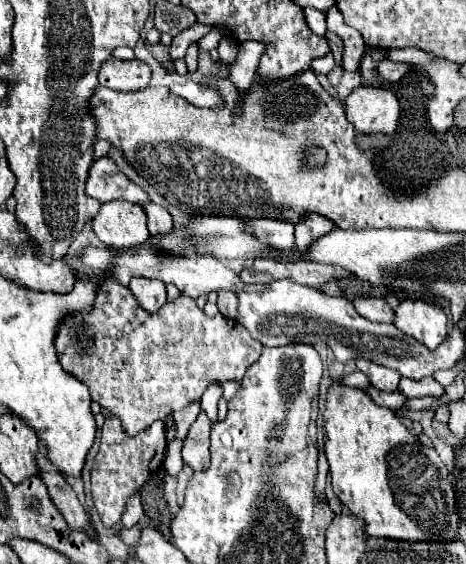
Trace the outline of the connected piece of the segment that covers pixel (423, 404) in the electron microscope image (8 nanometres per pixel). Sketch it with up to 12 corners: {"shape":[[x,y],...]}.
{"shape":[[411,398],[407,410],[427,410],[439,398]]}

